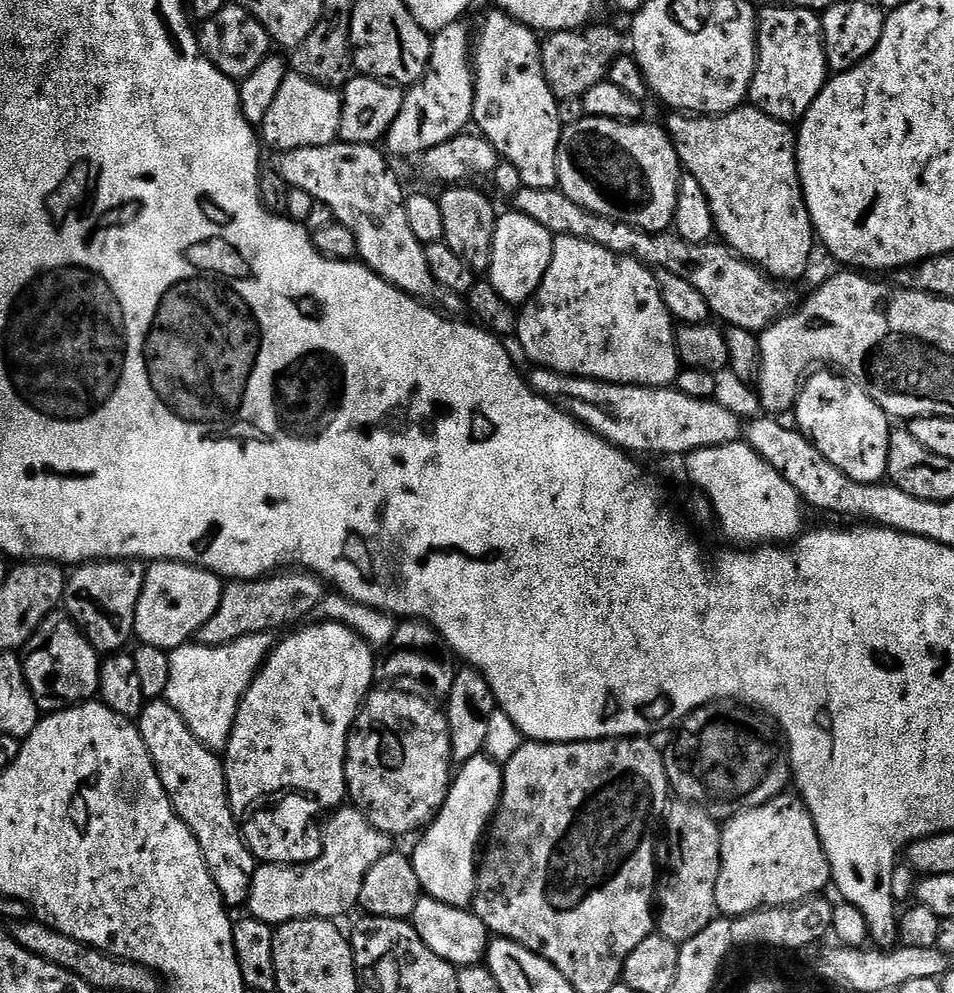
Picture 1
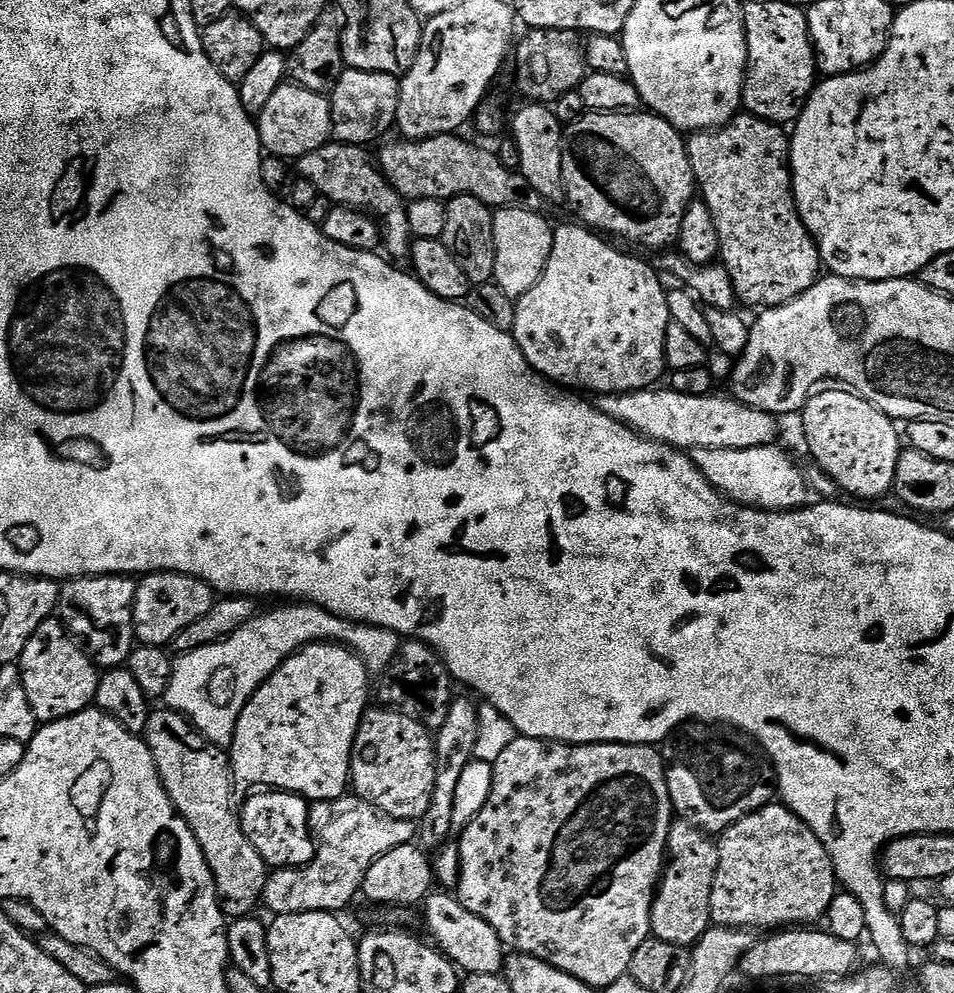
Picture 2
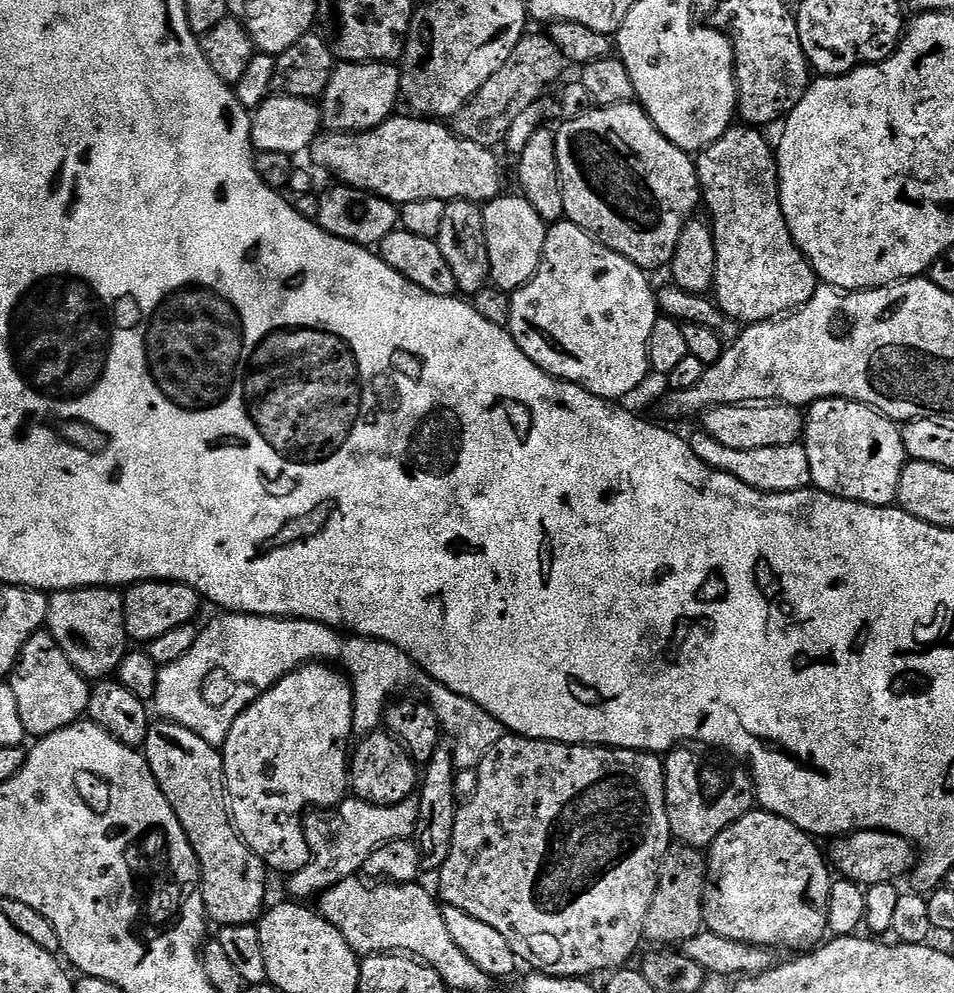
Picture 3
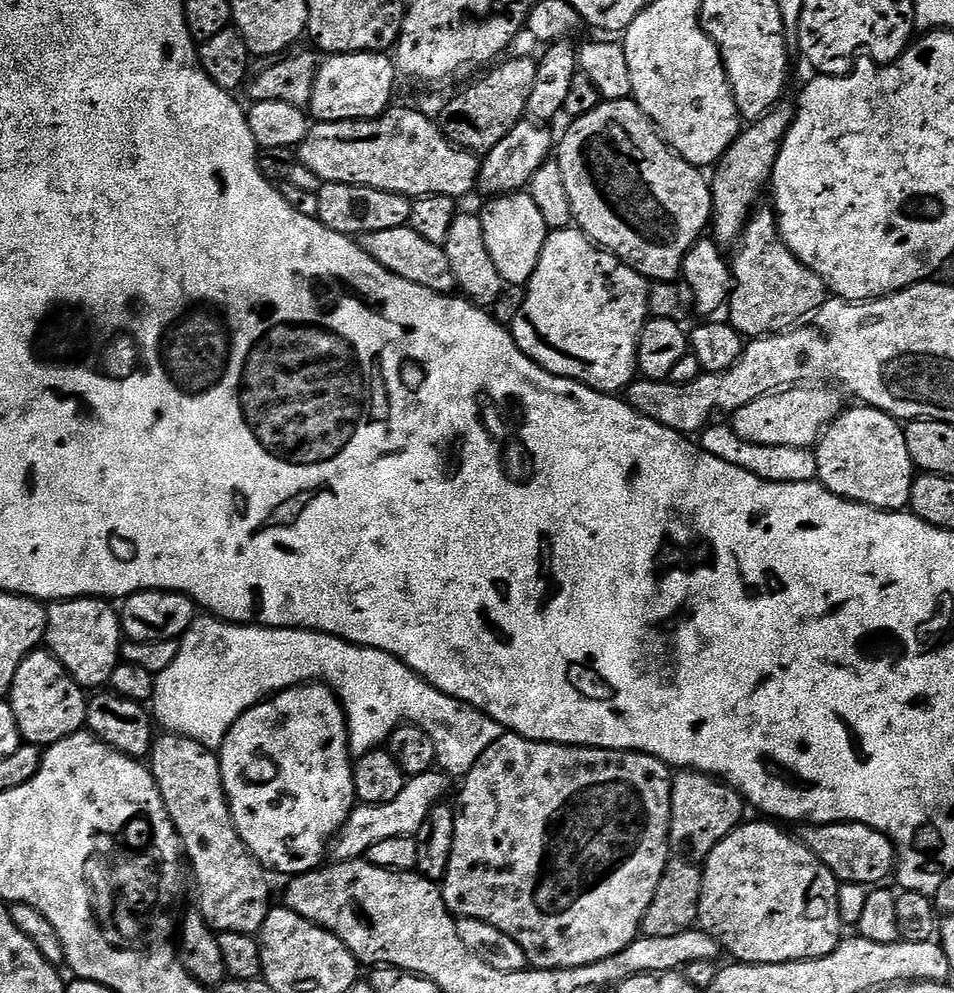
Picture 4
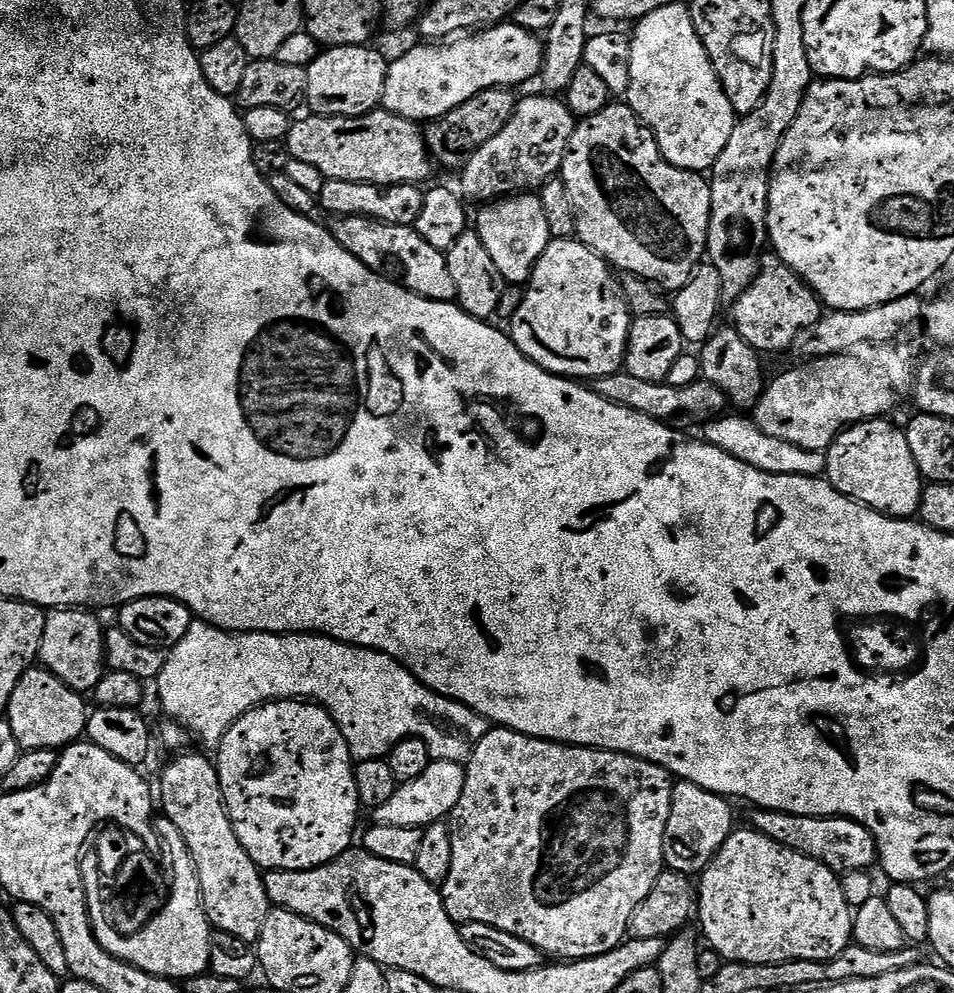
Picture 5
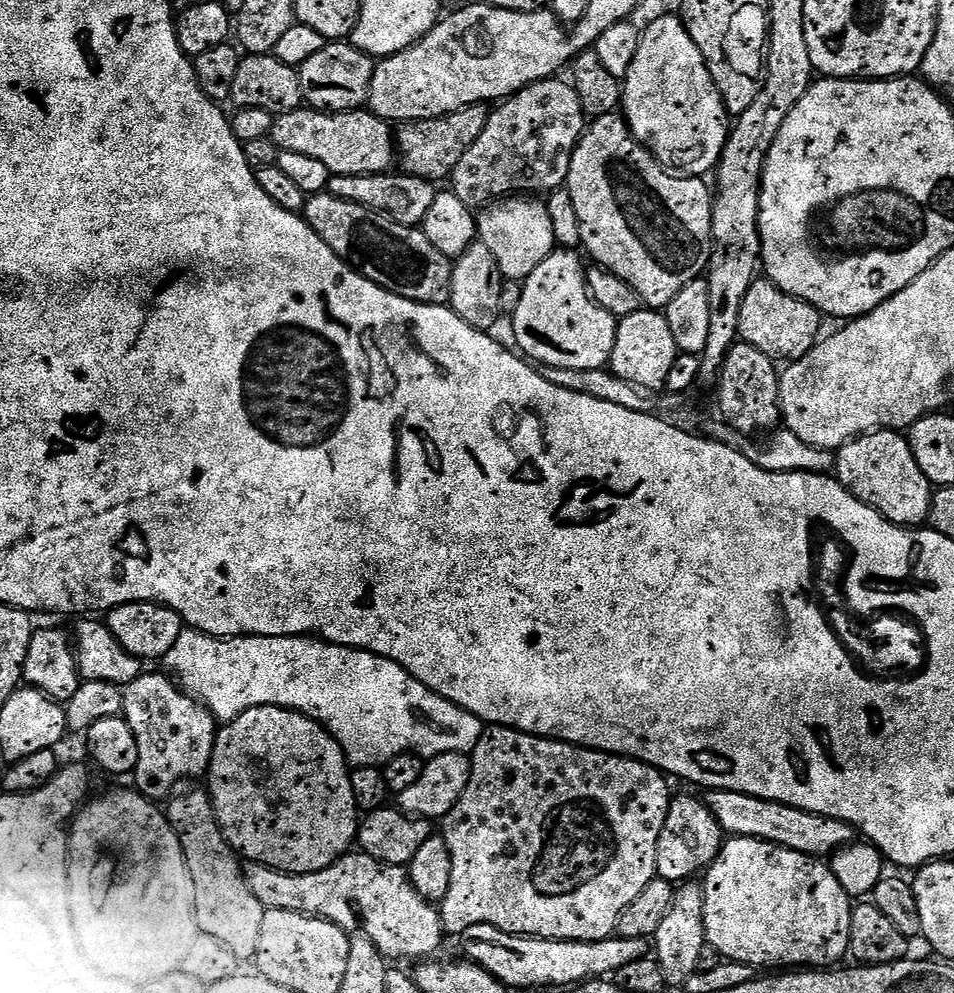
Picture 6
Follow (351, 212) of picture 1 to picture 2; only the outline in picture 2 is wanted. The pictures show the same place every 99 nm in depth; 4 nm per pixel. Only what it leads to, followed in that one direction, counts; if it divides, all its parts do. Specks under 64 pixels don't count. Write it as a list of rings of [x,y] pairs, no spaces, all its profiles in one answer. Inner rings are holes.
[[[329,142],[318,150],[301,156],[298,161],[299,179],[314,182],[317,193],[327,196],[333,205],[345,208],[357,208],[367,212],[373,218],[382,219],[382,248],[393,261],[407,261],[412,251],[413,235],[408,221],[408,210],[403,196],[399,196],[390,186],[384,173],[380,171],[377,161],[367,156],[363,147],[355,144]]]

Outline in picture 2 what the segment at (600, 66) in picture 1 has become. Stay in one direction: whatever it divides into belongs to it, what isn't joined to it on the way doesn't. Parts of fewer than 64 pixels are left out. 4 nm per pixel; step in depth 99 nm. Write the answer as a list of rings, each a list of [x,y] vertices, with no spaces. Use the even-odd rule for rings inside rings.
[[[533,28],[525,33],[524,37],[519,37],[514,48],[516,84],[528,95],[525,97],[536,102],[555,102],[562,98],[562,94],[577,91],[590,71],[581,33],[553,28]]]

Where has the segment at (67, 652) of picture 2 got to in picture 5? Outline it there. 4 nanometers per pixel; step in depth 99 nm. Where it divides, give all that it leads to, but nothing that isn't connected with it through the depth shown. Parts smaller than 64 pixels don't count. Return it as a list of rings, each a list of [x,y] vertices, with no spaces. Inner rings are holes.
[[[33,666],[22,674],[18,686],[14,686],[14,694],[10,694],[10,706],[6,719],[10,722],[10,730],[14,730],[14,738],[18,738],[21,749],[54,748],[63,750],[69,744],[77,743],[85,735],[88,726],[89,705],[84,705],[85,697],[75,692],[66,682],[62,682],[50,669]]]

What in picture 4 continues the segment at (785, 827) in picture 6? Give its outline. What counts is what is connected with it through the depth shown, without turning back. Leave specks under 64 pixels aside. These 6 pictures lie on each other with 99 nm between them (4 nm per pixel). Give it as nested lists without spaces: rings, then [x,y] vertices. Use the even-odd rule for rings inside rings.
[[[809,823],[798,838],[829,868],[841,884],[880,886],[893,875],[896,866],[896,847],[886,834],[865,824],[814,824]]]

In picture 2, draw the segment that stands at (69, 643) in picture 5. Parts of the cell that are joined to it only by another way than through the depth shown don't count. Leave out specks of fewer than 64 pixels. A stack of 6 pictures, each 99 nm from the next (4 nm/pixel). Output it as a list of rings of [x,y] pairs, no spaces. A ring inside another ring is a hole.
[[[77,576],[61,587],[58,619],[82,645],[97,669],[127,665],[134,647],[132,603],[137,581],[131,576]]]

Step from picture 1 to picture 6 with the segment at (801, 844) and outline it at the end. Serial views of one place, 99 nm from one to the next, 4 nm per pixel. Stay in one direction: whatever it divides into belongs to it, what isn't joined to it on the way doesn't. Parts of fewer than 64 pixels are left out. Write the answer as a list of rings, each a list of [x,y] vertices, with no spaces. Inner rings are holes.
[[[734,836],[725,839],[723,848],[716,856],[716,861],[706,869],[706,875],[702,880],[704,889],[704,925],[706,926],[707,947],[718,950],[718,954],[724,960],[733,960],[748,964],[757,970],[796,970],[801,966],[811,966],[820,970],[825,966],[836,966],[843,956],[849,955],[848,943],[850,942],[850,918],[852,917],[853,901],[842,890],[838,878],[834,878],[831,867],[823,859],[806,854],[798,854],[789,848],[783,848],[777,844],[771,844],[765,840],[755,840],[745,836]]]

